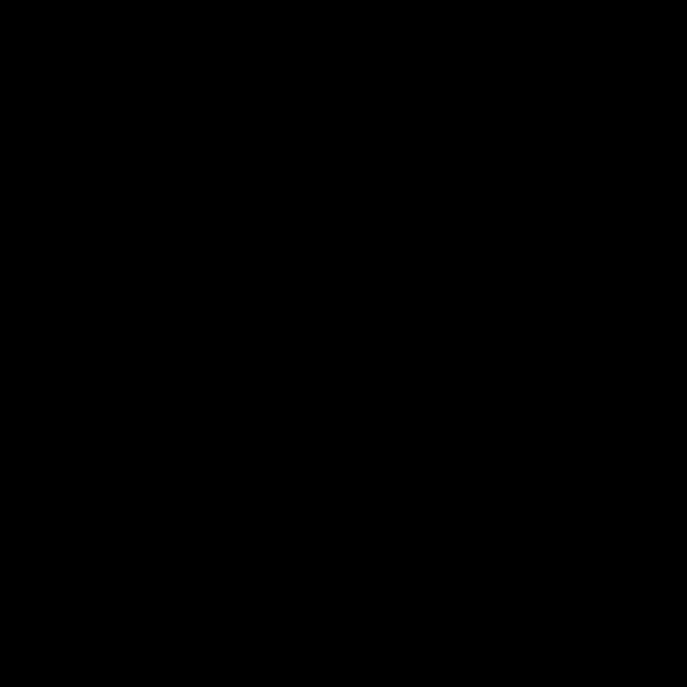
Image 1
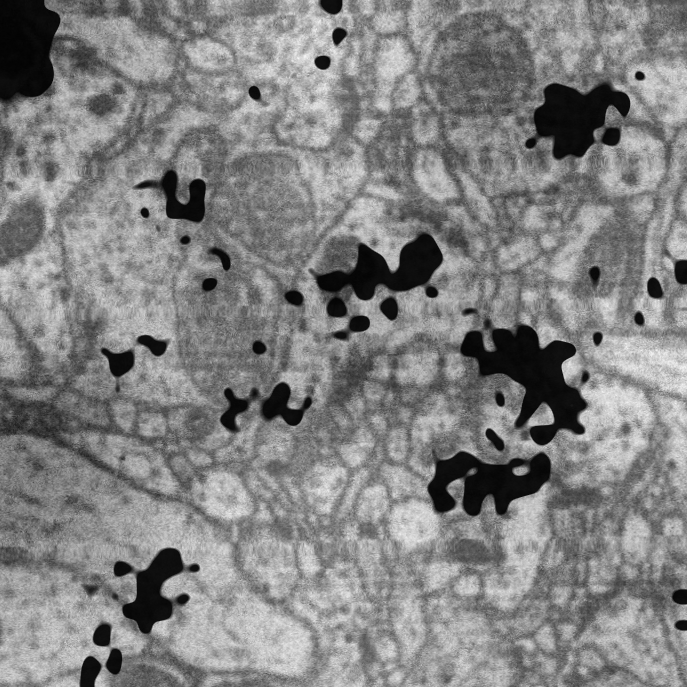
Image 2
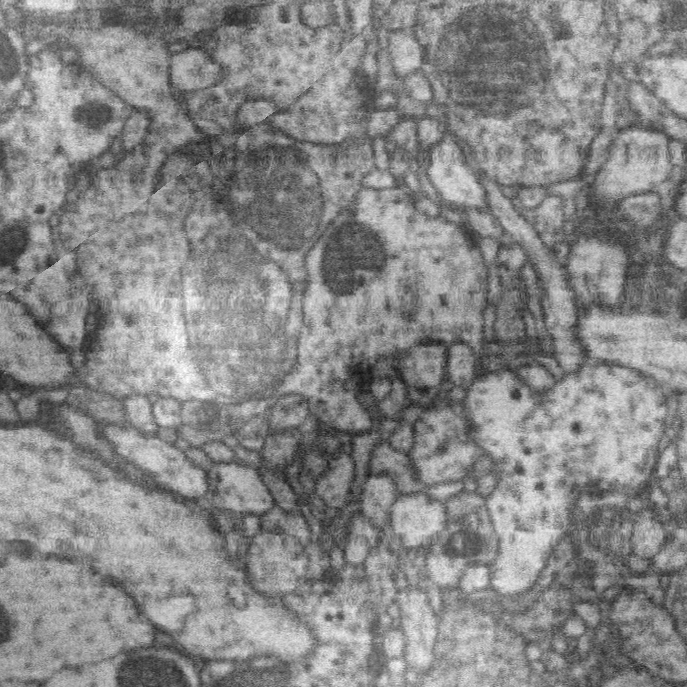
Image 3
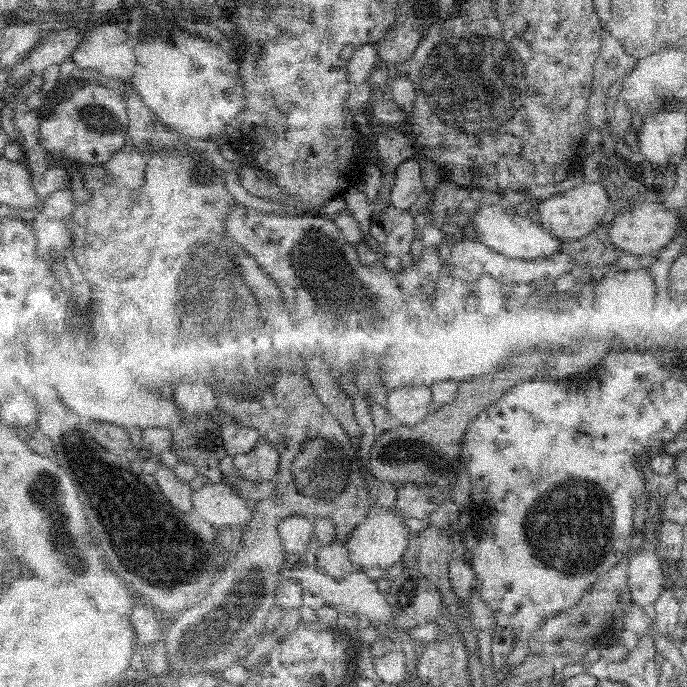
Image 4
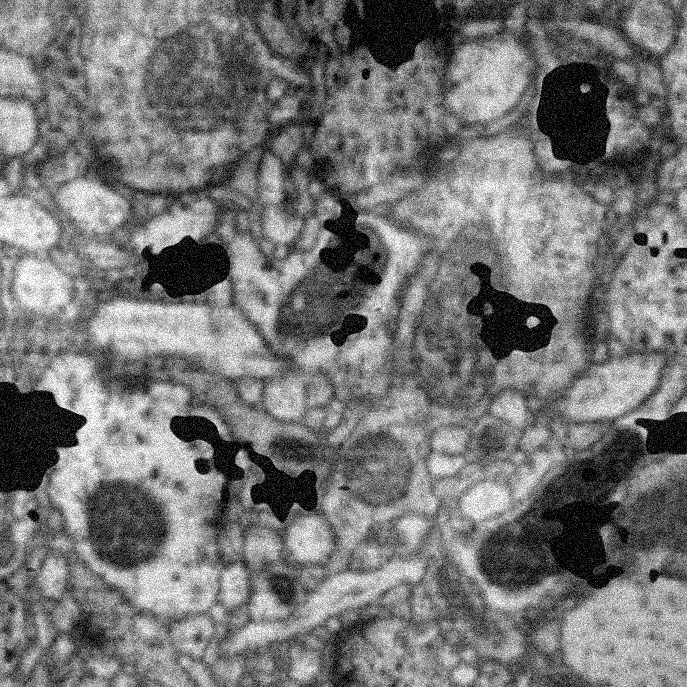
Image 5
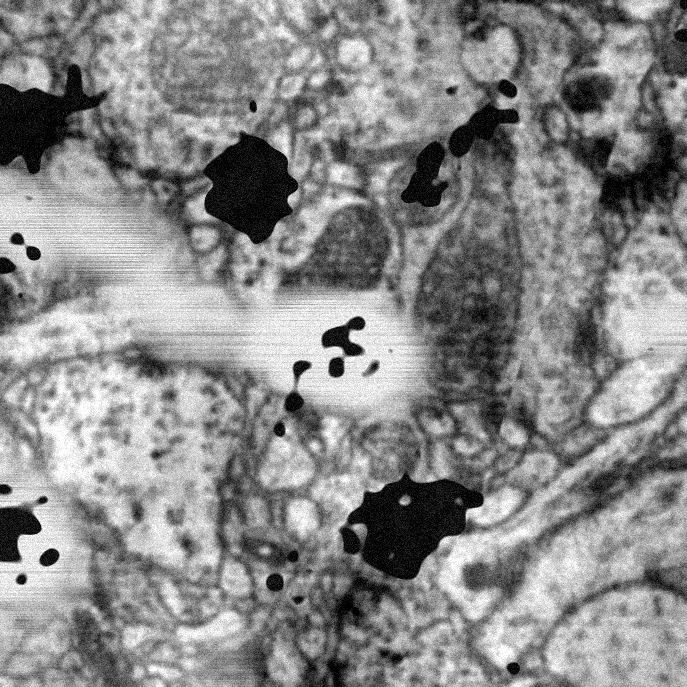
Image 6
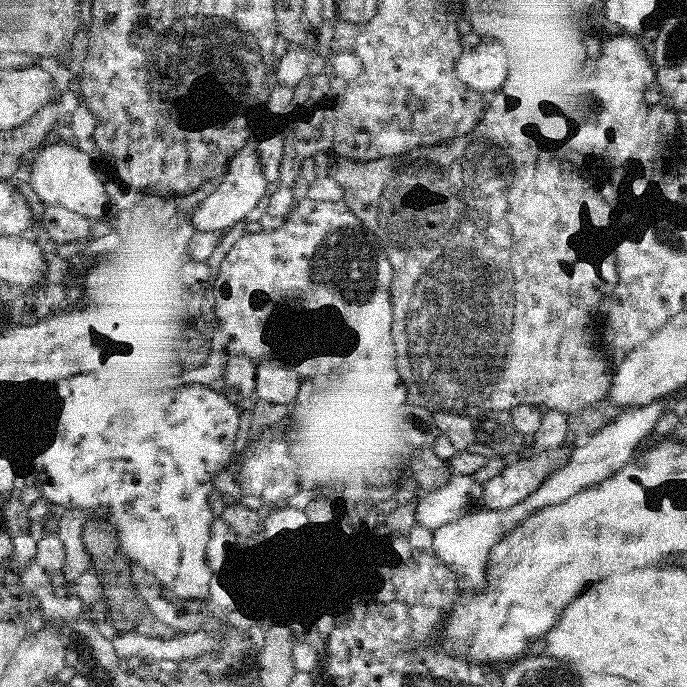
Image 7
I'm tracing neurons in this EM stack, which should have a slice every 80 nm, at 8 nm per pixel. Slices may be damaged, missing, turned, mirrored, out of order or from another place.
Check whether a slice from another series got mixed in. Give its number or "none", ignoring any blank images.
none

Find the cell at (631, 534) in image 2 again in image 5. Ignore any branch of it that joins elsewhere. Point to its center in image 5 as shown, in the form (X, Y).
(52, 577)

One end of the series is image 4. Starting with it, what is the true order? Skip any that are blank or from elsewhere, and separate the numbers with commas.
4, 5, 6, 7, 3, 2

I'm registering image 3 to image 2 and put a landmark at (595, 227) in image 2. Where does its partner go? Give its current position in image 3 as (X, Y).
(605, 218)

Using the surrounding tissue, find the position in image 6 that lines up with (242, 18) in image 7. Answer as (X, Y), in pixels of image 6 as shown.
(250, 1)

